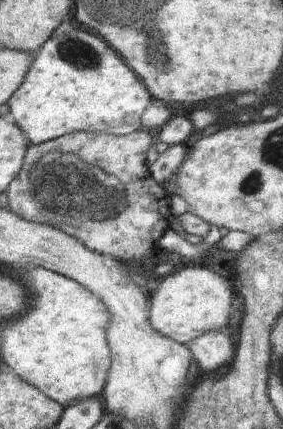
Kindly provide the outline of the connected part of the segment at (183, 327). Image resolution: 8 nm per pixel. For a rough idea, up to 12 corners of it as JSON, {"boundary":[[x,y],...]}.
{"boundary":[[203,266],[162,278],[152,326],[184,346],[227,332],[229,280]]}

